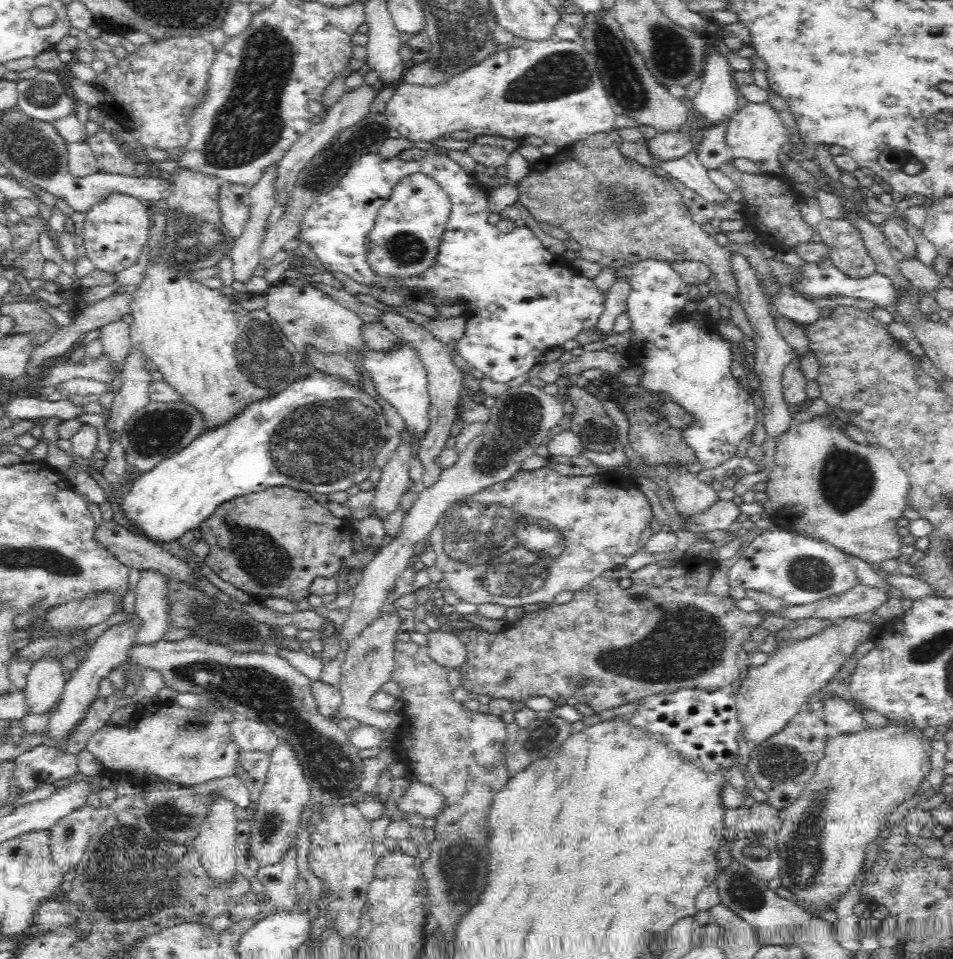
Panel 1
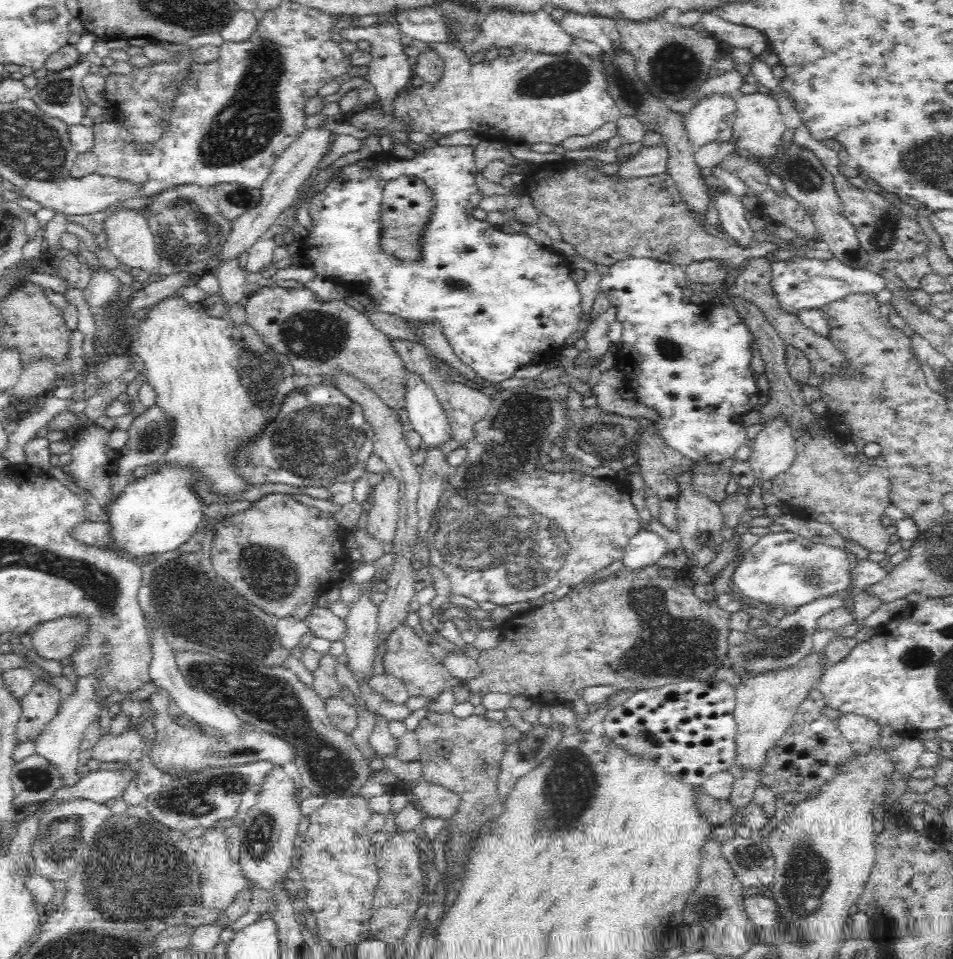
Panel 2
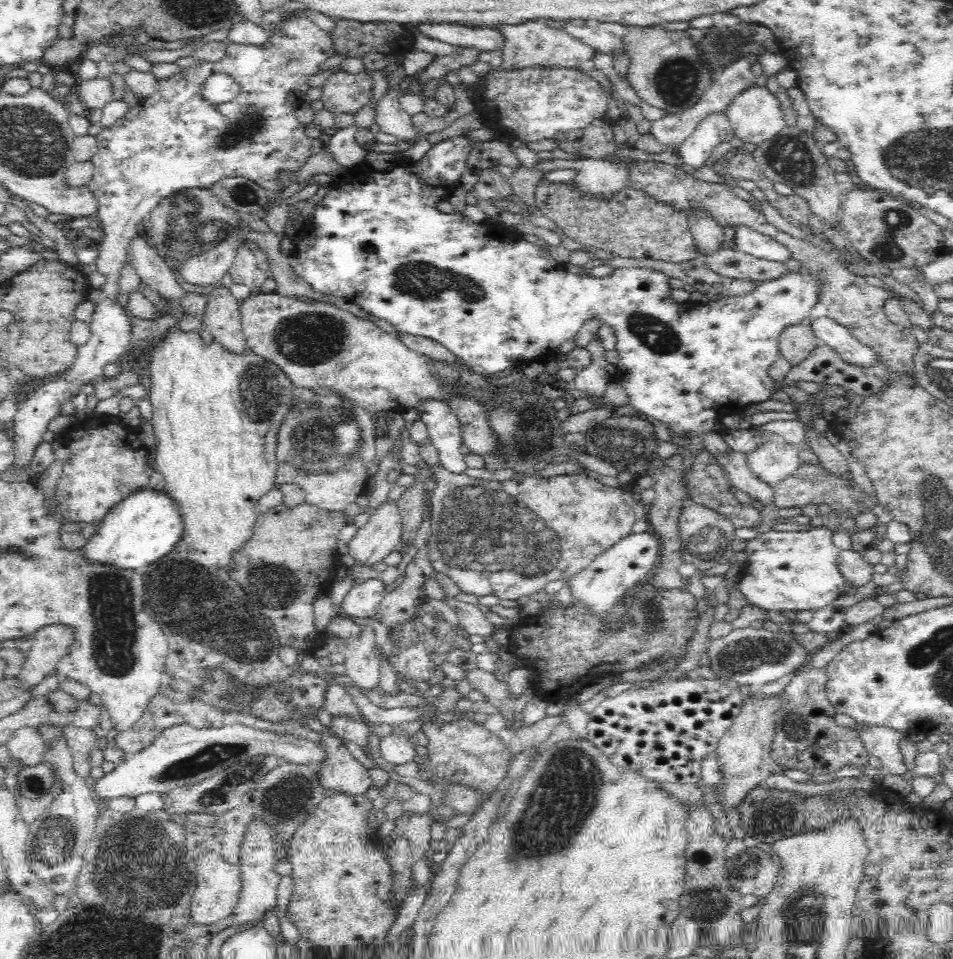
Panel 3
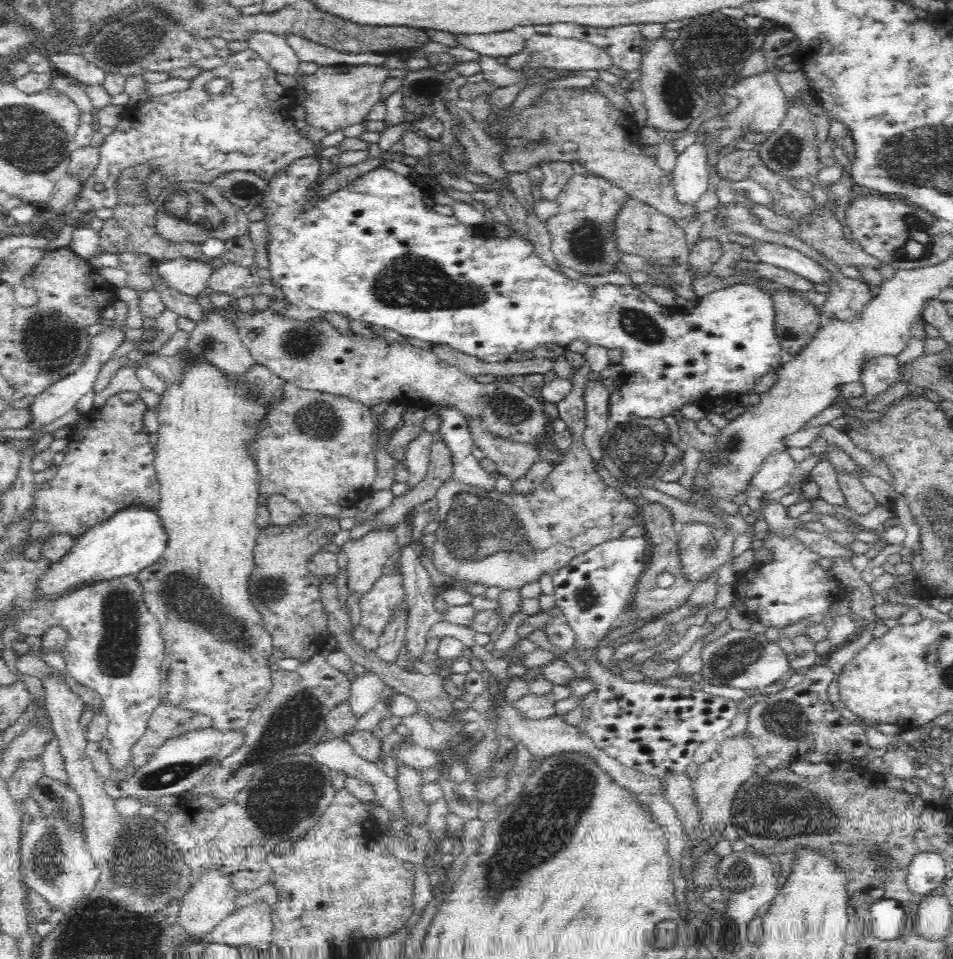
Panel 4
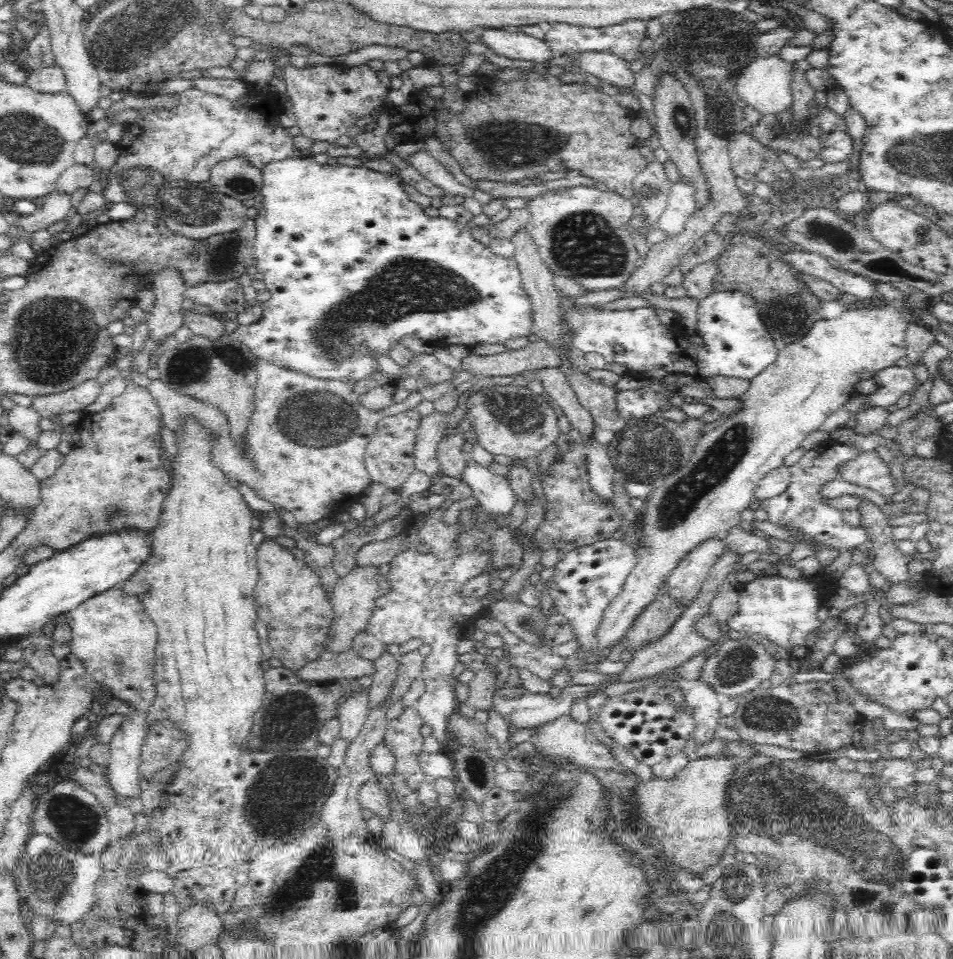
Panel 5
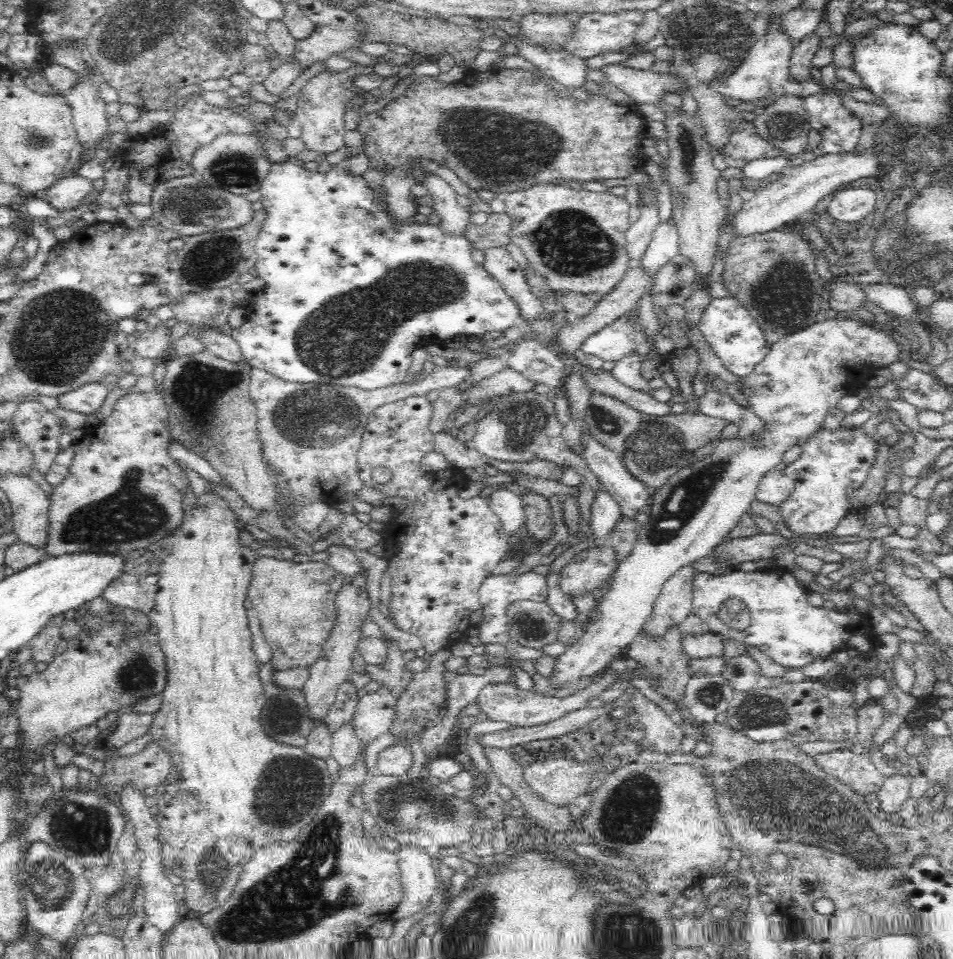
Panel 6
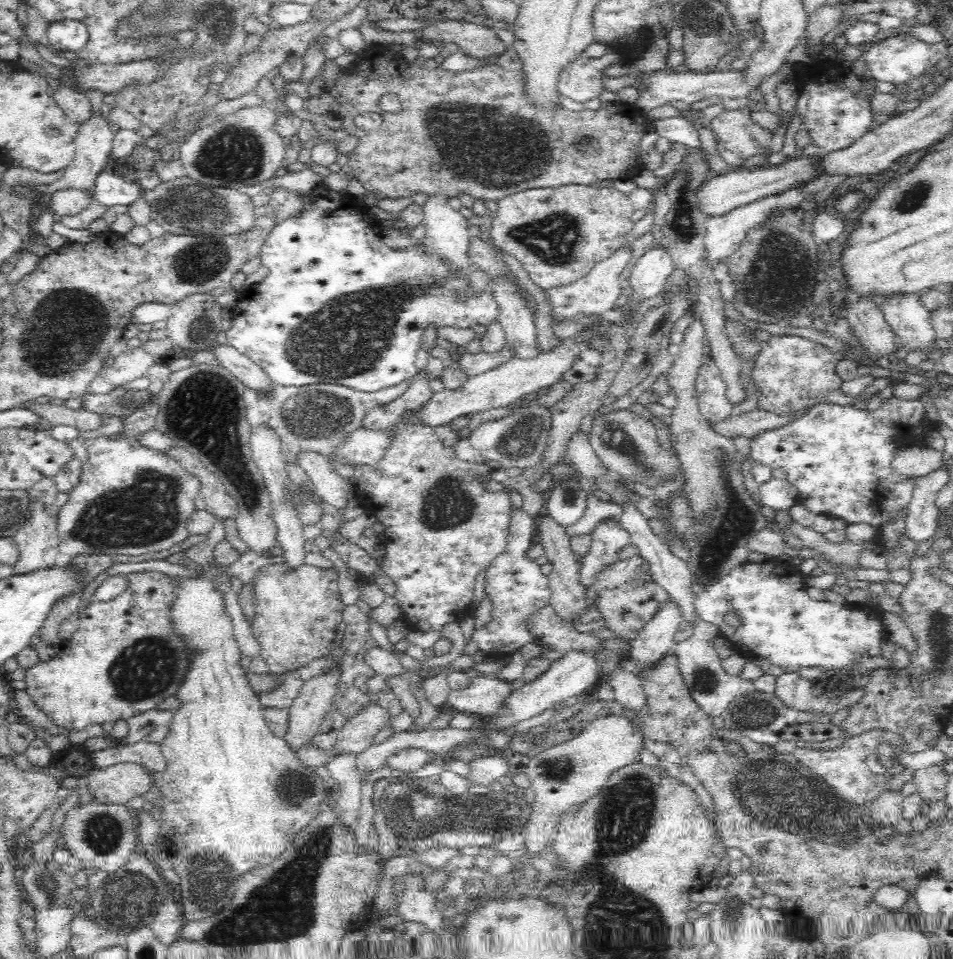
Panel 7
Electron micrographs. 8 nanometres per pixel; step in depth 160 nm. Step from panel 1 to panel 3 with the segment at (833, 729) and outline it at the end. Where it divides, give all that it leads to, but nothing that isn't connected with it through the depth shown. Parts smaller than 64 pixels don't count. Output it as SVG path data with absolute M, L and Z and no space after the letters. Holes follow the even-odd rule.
M864 727L858 729L858 733L868 754L880 758L880 764L891 774L903 775L907 772L904 754L900 750L900 740L904 740L910 734L894 728Z

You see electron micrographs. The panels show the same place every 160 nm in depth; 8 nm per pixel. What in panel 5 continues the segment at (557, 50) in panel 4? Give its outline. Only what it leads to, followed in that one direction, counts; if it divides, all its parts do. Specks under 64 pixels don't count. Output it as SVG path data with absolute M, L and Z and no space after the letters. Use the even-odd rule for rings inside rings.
M582 52L570 56L584 72L618 86L618 88L634 89L636 78L630 68L631 63L608 52Z

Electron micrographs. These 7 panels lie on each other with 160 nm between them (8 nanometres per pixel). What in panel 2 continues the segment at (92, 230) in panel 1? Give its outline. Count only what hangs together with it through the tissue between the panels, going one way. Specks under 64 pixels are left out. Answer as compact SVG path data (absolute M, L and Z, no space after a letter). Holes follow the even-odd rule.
M123 208L123 211L118 209L118 212L111 213L104 220L103 233L106 234L105 247L126 269L140 268L140 270L148 272L151 276L156 274L158 278L162 278L158 274L158 270L160 270L160 257L158 257L154 236L147 224L145 211L132 211L128 208Z

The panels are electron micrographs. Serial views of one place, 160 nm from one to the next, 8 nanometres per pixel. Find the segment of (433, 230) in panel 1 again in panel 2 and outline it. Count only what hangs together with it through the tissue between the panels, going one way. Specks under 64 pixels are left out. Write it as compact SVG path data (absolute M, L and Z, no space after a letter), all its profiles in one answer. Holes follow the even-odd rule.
M402 176L386 184L383 190L383 200L381 206L380 221L382 221L383 246L386 251L394 253L396 257L406 259L417 259L419 252L418 238L420 238L421 228L427 221L429 208L433 202L429 200L431 192L422 184L418 177Z

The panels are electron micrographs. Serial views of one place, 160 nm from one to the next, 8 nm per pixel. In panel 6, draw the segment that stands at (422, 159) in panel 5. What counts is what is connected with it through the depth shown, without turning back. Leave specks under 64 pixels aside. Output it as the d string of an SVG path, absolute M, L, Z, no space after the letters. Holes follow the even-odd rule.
M434 173L429 174L424 185L434 200L431 210L439 216L437 225L444 237L465 237L471 214L458 203L453 186Z

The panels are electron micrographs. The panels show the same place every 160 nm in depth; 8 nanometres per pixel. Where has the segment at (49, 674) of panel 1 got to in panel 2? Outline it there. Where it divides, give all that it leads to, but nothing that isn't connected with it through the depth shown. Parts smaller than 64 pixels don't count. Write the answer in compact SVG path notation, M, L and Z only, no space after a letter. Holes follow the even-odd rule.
M35 682L34 688L20 700L21 716L15 730L18 746L34 742L42 734L42 730L55 718L57 702L62 697L52 682Z

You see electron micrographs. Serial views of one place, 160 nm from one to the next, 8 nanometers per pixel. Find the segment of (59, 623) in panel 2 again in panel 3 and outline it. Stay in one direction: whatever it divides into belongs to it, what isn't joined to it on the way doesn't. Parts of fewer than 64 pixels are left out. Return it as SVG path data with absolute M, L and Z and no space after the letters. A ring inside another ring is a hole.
M62 624L44 626L30 636L32 645L18 675L15 687L21 692L32 692L57 667L57 662L74 642L73 630Z

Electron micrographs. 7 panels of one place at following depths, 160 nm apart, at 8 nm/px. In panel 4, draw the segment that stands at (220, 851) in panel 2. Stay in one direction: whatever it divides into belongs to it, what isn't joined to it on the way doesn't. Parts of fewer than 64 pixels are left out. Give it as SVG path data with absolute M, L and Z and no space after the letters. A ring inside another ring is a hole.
M206 872L202 876L198 876L198 879L193 882L189 891L181 900L177 922L186 931L186 935L192 937L192 939L206 940L210 932L213 932L222 920L237 912L238 908L235 902L237 897L238 894L231 890L227 878L218 876L216 872L214 874Z

